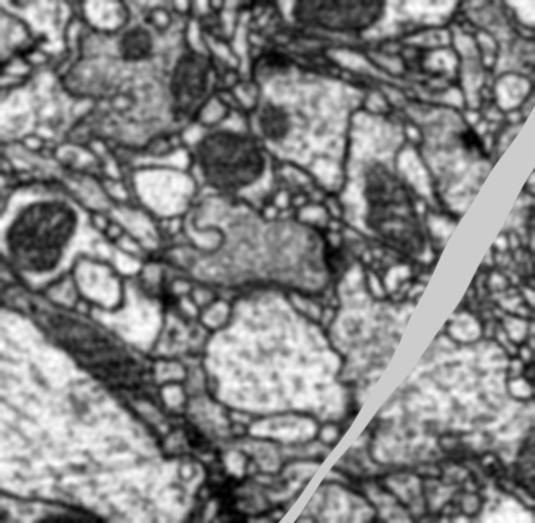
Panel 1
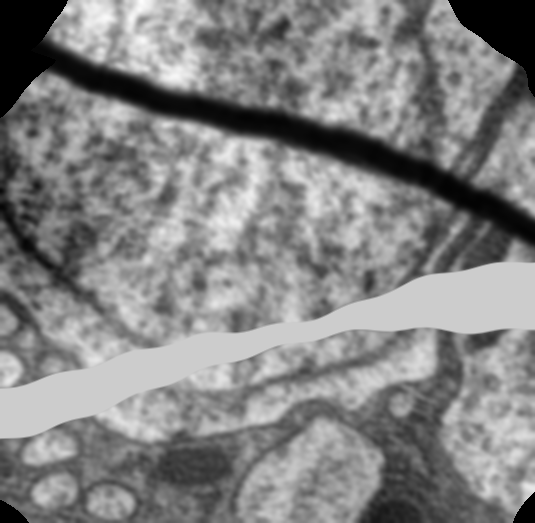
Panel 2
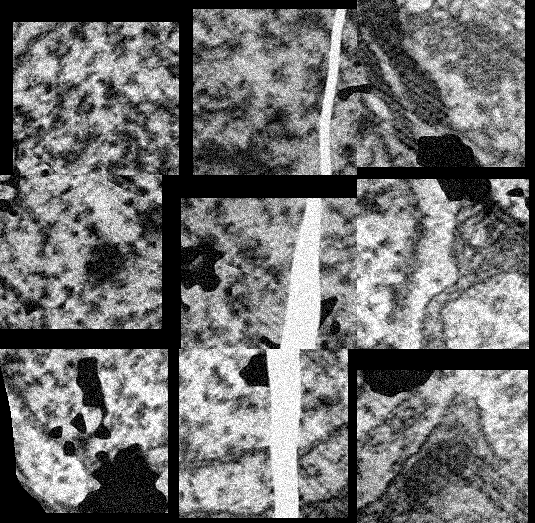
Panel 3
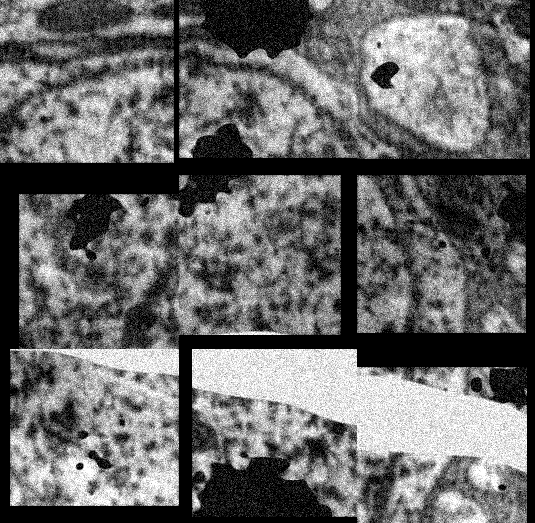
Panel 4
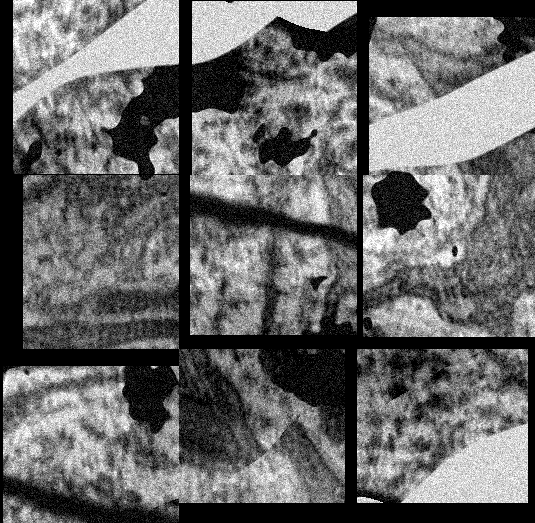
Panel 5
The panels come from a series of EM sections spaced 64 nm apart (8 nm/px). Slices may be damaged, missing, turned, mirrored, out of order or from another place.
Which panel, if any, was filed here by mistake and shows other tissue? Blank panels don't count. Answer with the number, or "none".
1

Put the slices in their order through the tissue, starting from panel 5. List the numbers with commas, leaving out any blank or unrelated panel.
5, 2, 3, 4

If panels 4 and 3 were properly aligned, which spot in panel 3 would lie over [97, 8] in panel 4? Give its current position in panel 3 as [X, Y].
[383, 7]

